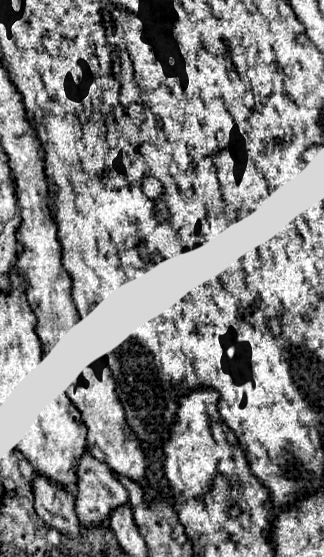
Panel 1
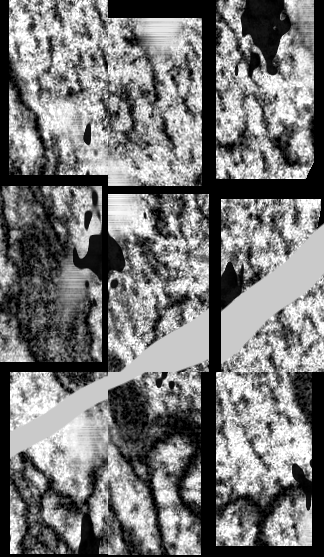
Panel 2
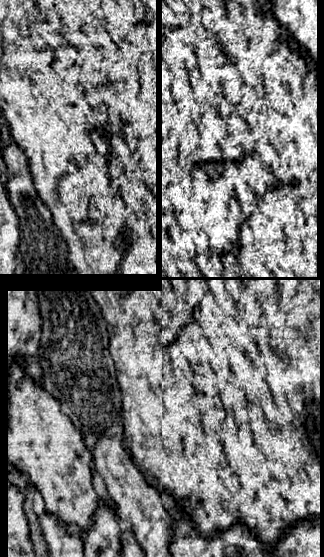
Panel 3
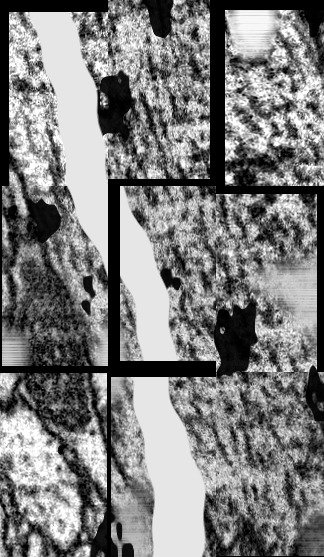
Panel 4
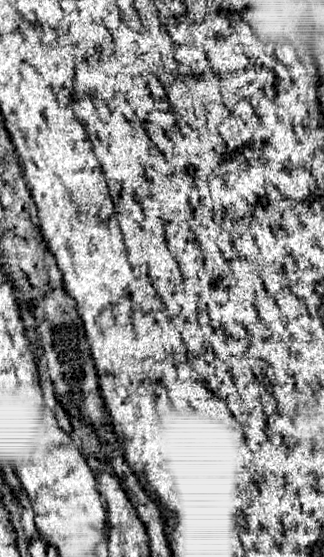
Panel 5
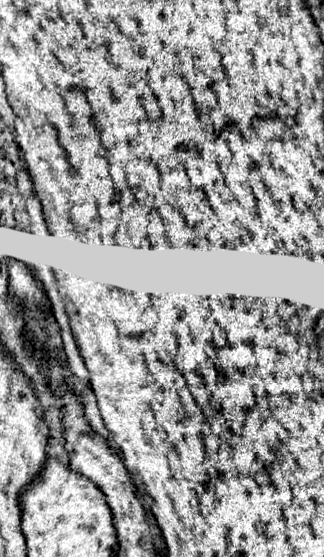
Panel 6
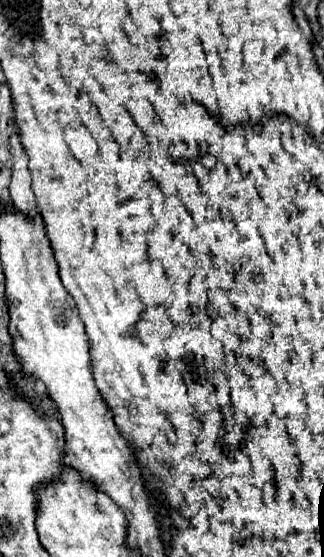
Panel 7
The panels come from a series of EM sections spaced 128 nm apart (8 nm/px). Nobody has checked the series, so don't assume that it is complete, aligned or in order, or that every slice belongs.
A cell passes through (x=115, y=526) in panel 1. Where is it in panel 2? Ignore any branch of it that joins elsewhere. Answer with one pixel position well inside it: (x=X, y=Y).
(x=110, y=536)

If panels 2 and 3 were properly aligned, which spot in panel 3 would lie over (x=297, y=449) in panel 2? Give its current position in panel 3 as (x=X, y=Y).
(x=299, y=456)

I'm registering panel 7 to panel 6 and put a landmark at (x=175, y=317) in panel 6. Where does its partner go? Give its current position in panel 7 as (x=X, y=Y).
(x=177, y=292)

